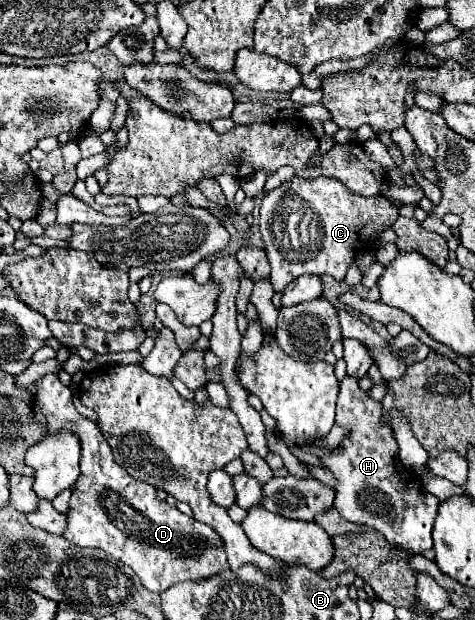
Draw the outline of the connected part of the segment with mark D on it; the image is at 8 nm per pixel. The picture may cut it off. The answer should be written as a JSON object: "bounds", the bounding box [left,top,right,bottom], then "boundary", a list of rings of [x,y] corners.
{"bounds":[35,373,227,591],"boundary":[[[55,373],[37,381],[35,403],[47,417],[49,431],[67,429],[81,439],[81,475],[73,485],[69,503],[69,525],[65,539],[79,547],[97,547],[129,565],[149,591],[165,591],[179,581],[197,581],[217,575],[227,567],[223,539],[213,527],[183,515],[167,501],[159,501],[155,487],[127,475],[113,459],[113,453],[99,427],[77,413],[71,401],[71,389]]]}

